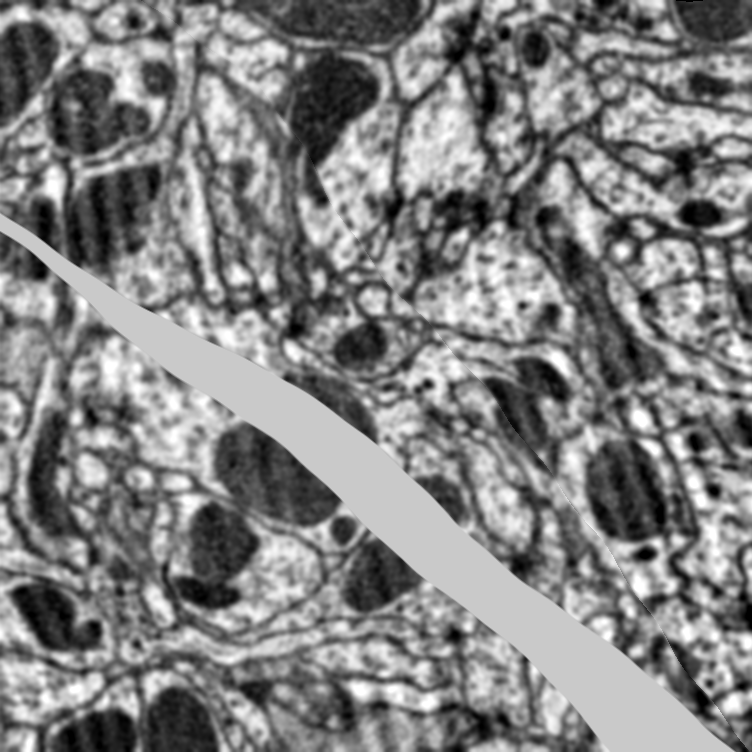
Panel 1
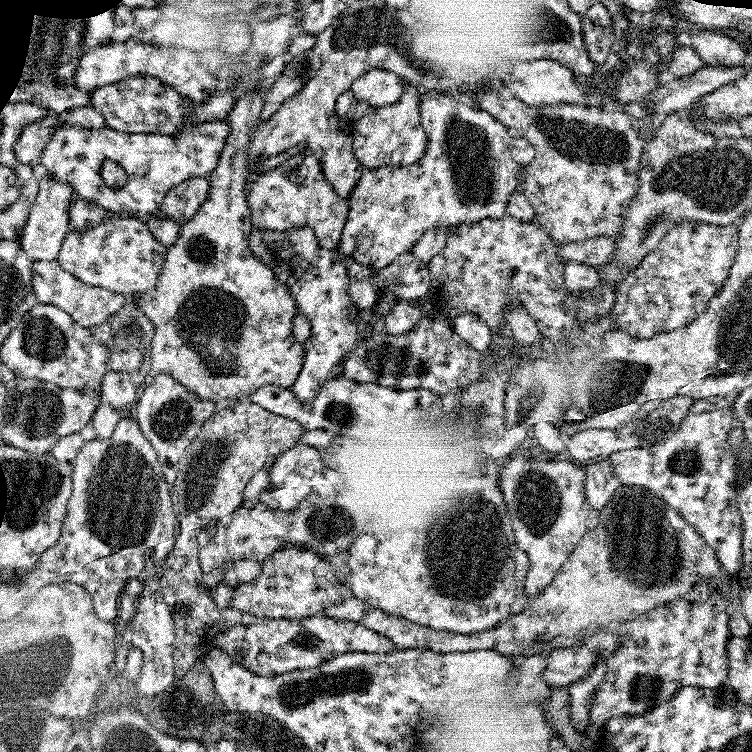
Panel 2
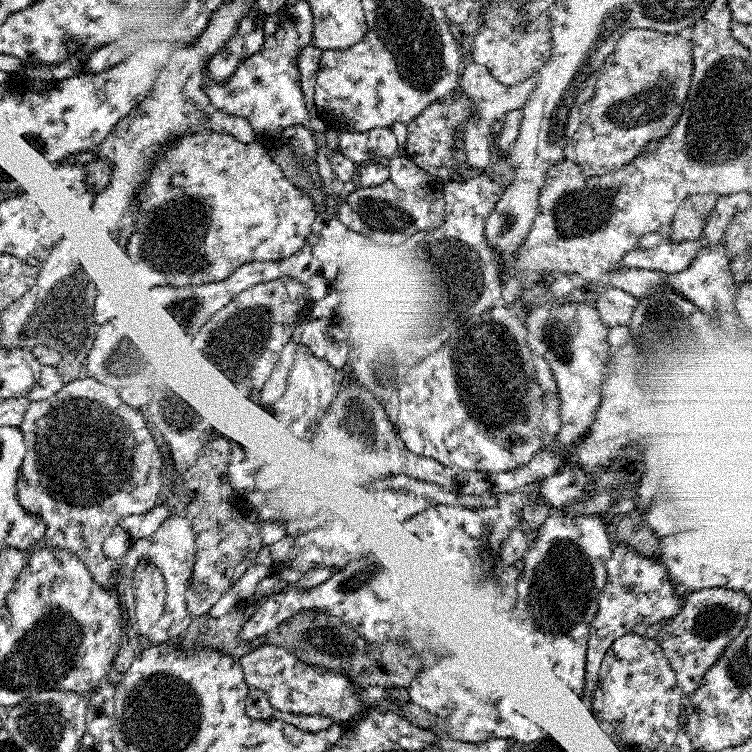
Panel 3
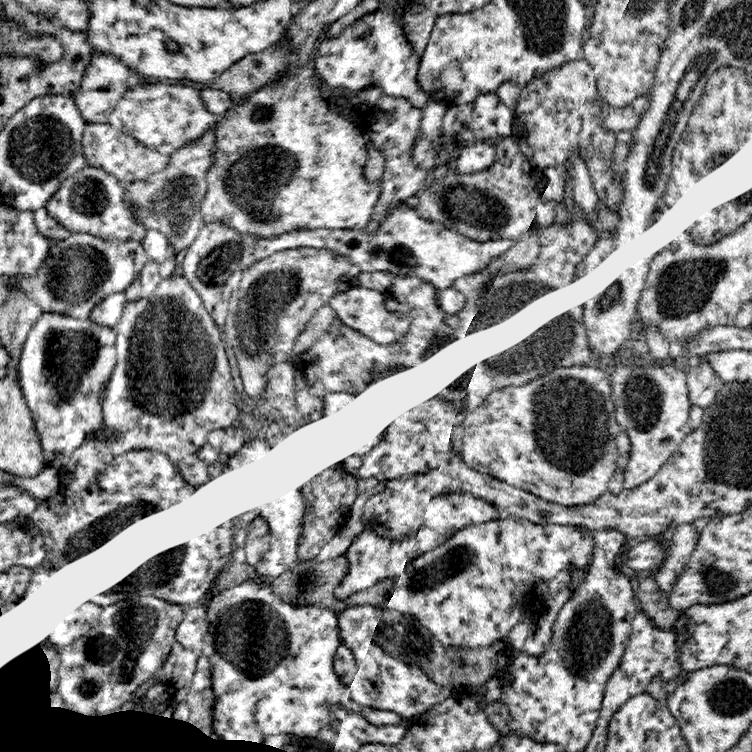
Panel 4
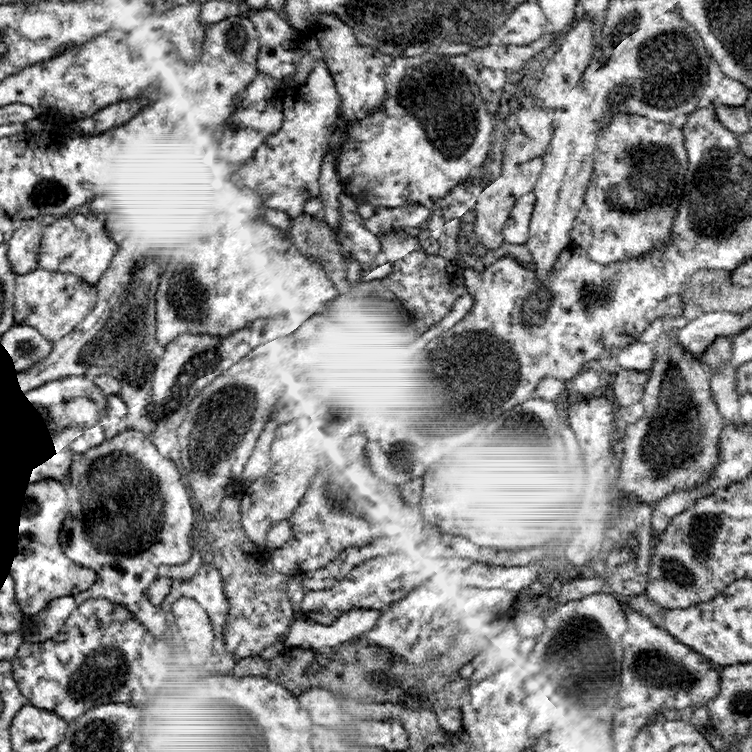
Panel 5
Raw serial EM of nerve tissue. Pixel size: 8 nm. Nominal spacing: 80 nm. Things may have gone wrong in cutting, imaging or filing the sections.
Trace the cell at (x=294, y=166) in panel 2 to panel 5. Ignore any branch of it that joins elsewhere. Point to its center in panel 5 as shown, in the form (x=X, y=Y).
(x=285, y=170)

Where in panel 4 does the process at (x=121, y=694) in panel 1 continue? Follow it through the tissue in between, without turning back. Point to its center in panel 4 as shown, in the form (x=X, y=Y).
(x=649, y=653)

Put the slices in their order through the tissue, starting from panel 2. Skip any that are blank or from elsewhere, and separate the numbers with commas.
2, 4, 3, 5, 1

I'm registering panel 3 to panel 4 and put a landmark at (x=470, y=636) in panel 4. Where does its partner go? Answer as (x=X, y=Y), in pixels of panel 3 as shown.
(x=395, y=639)

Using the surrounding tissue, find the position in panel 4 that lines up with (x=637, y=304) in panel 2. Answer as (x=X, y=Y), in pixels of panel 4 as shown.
(x=687, y=171)

